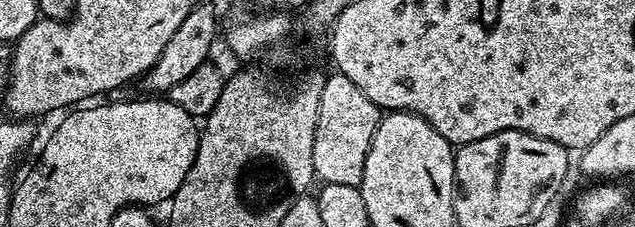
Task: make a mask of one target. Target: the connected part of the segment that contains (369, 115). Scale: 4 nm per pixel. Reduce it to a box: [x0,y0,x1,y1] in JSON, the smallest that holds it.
[313,72,383,187]

